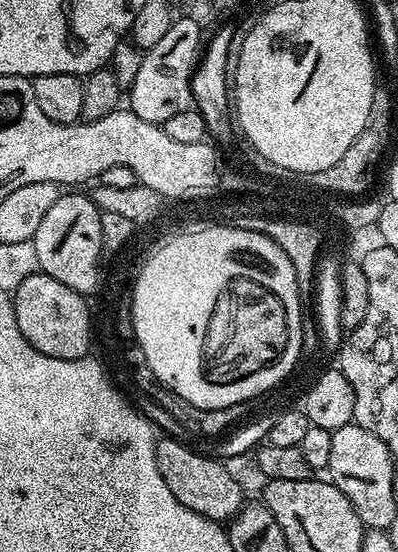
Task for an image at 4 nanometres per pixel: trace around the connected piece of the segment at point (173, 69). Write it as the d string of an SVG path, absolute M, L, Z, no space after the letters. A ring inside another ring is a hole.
M175 17L172 28L168 28L156 48L145 51L142 55L140 72L128 91L128 108L140 120L164 124L176 112L191 109L194 93L190 82L194 79L194 67L200 61L200 51L204 46L202 26L194 18Z

